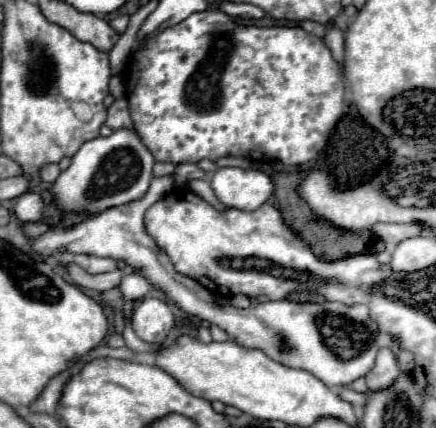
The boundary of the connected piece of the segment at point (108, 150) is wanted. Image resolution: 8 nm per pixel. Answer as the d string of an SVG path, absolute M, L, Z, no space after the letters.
M115 130L109 138L99 136L91 142L85 142L73 156L71 166L61 172L59 178L53 182L51 192L55 194L63 210L85 212L89 216L95 216L97 212L103 212L111 206L127 204L131 200L141 198L151 184L153 164L155 160L151 152L145 148L145 144L135 132Z

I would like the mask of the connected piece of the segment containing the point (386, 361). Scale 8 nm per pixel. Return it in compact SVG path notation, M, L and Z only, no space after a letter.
M381 348L377 354L377 364L375 368L365 376L369 392L373 390L385 390L385 386L393 386L397 380L397 374L401 374L397 360L389 348Z

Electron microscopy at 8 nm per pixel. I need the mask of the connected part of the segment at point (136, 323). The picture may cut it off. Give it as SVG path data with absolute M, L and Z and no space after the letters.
M145 298L133 310L133 330L141 340L149 344L165 342L173 326L175 316L171 308L159 298Z

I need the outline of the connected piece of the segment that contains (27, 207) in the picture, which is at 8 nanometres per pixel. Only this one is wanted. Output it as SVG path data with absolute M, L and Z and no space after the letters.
M37 192L21 194L15 206L15 216L19 222L41 220L43 218L43 198Z

